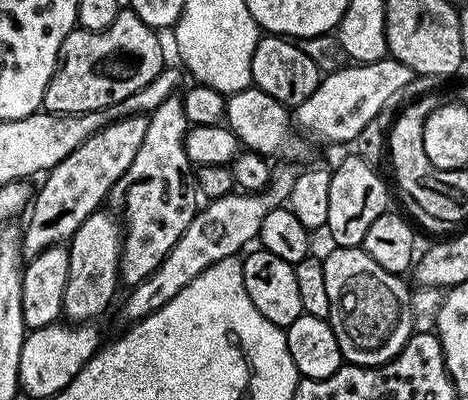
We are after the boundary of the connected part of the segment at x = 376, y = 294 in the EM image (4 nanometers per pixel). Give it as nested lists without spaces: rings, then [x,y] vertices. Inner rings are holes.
[[[363,246],[359,247],[337,247],[331,248],[329,255],[323,256],[324,272],[326,273],[326,293],[330,297],[330,313],[327,320],[329,325],[334,329],[334,337],[338,337],[338,345],[340,346],[340,354],[353,367],[381,367],[383,363],[388,363],[394,358],[398,352],[408,344],[408,338],[414,334],[412,325],[412,291],[403,282],[401,276],[390,273],[386,269],[382,269],[382,265],[378,265],[378,261],[374,261],[374,257],[370,257],[365,253]]]

